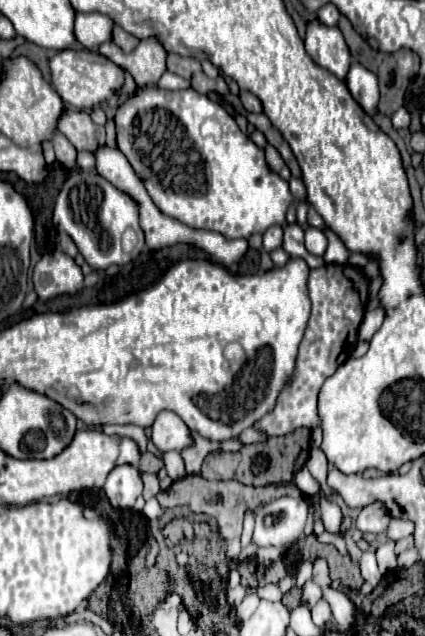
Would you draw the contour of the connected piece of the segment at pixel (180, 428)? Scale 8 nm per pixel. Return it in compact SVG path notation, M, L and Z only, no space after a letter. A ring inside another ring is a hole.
M162 410L156 416L156 420L152 424L150 440L160 452L168 452L168 450L180 452L182 448L194 444L190 438L188 426L174 412L168 412L168 410Z

